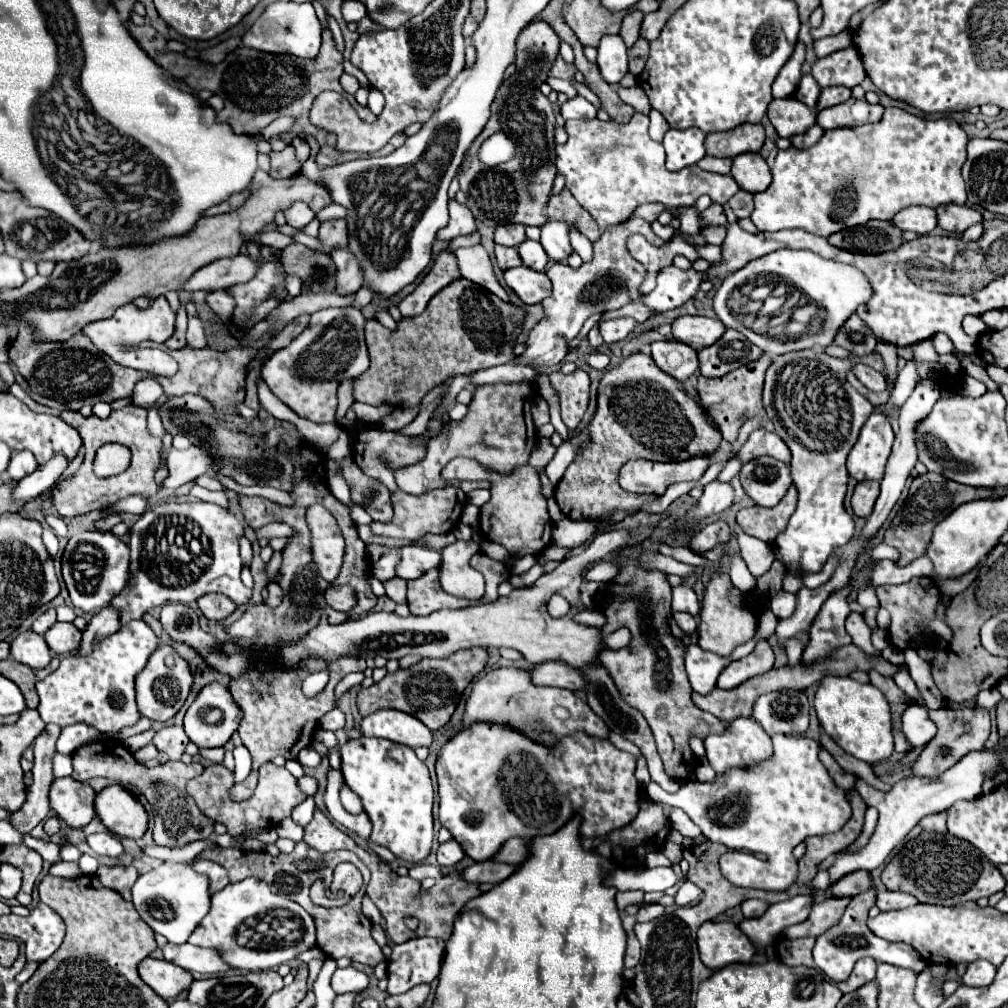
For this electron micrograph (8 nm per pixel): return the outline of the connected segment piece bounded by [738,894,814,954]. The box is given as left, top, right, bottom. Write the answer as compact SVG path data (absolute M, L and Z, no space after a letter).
M812 894L810 896L796 896L786 902L772 904L760 918L748 918L740 922L740 930L752 940L758 954L764 954L764 948L786 928L798 922L804 922L810 914L812 906Z

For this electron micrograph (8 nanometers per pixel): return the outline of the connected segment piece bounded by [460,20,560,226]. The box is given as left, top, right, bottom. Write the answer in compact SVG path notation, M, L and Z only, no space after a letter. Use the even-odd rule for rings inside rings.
M542 20L532 22L530 28L524 28L520 32L520 38L516 42L516 72L512 74L512 78L506 78L500 84L500 90L492 102L490 124L484 126L484 130L480 132L478 140L474 140L474 144L470 146L466 158L460 166L460 190L466 194L466 206L470 208L474 218L486 226L500 226L500 224L512 224L512 222L542 226L548 220L544 216L544 206L548 202L552 182L556 178L556 162L554 162L556 160L556 152L554 152L554 148L556 148L556 144L554 144L556 114L554 114L550 100L540 92L540 84L546 80L546 76L552 68L552 62L558 56L558 46L560 46L560 38ZM498 130L502 130L504 134L508 134L516 142L516 156L500 166L488 168L478 160L478 148L484 142L484 138L488 138L490 134L494 134Z

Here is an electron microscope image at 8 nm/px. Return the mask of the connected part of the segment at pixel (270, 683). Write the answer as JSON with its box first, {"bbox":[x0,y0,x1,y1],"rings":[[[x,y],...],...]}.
{"bbox":[228,658,366,802],"rings":[[[258,658],[258,664],[254,664],[240,680],[230,680],[230,694],[242,710],[238,734],[242,738],[242,744],[252,754],[250,776],[240,784],[234,784],[232,790],[228,792],[232,794],[234,802],[248,800],[254,794],[254,788],[258,782],[258,768],[264,762],[270,762],[278,754],[284,756],[286,760],[296,760],[298,752],[312,742],[312,732],[318,726],[318,720],[334,708],[336,684],[350,672],[366,670],[364,658],[340,658],[340,670],[334,670],[334,682],[328,682],[322,692],[318,692],[314,698],[308,700],[308,696],[304,696],[302,692],[302,682],[308,676],[306,668],[282,670],[282,668],[274,668],[272,664],[264,666],[264,662],[270,662],[270,660]]]}

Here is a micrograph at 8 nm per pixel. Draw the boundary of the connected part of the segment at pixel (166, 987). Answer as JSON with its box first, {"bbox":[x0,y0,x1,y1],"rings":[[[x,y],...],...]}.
{"bbox":[138,958,194,1000],"rings":[[[154,958],[142,960],[138,966],[138,974],[164,1000],[176,998],[180,992],[188,990],[188,986],[194,980],[190,972],[166,960],[154,960]]]}

